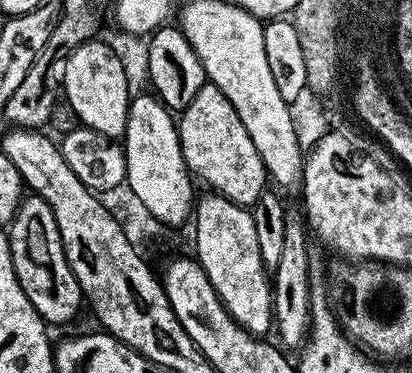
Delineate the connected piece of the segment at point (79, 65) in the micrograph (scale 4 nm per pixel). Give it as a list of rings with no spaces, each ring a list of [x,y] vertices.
[[[99,42],[81,44],[64,61],[62,94],[67,103],[73,105],[73,113],[77,113],[82,126],[118,140],[127,133],[127,114],[131,108],[133,91],[127,88],[127,71],[118,53],[109,44]]]

